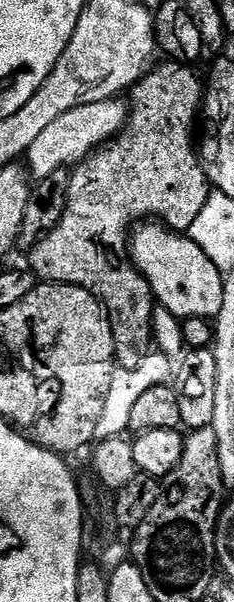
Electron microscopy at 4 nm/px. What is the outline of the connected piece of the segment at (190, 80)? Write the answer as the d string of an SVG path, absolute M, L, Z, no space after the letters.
M172 61L164 62L158 62L149 74L133 84L133 107L131 103L131 110L127 115L127 130L124 132L126 135L114 138L108 145L94 151L82 163L72 168L67 209L59 225L55 225L55 229L51 229L51 233L42 237L28 252L28 270L32 271L38 280L82 287L98 299L109 314L115 345L113 357L116 366L122 371L130 371L139 366L150 355L153 343L155 300L148 281L133 266L127 254L127 240L130 238L131 228L142 221L160 221L171 231L188 232L195 217L199 217L199 213L203 211L203 205L209 200L211 190L209 178L201 168L194 136L193 139L189 136L189 126L192 125L197 110L201 111L203 107L202 76L197 76L192 66Z

